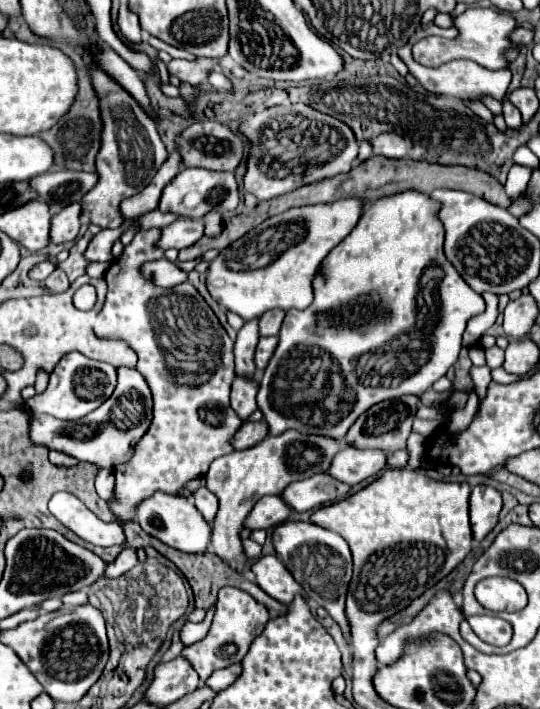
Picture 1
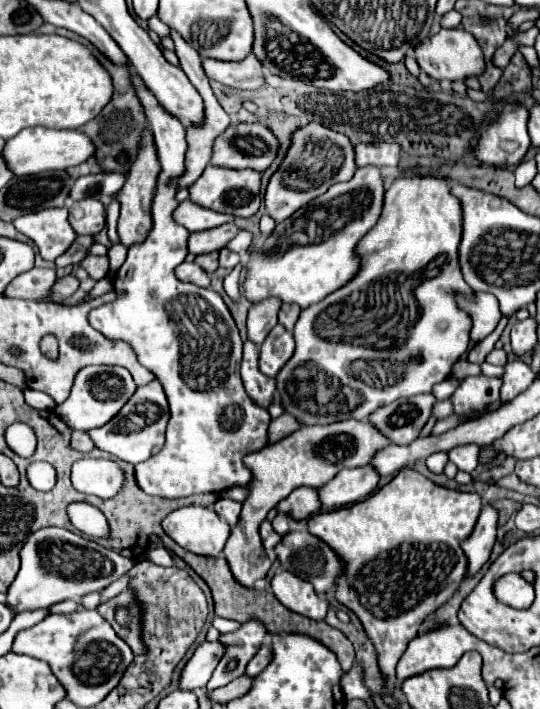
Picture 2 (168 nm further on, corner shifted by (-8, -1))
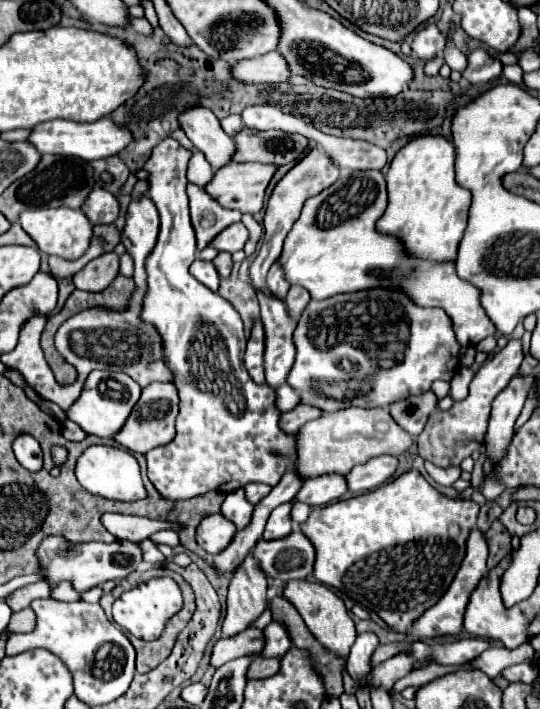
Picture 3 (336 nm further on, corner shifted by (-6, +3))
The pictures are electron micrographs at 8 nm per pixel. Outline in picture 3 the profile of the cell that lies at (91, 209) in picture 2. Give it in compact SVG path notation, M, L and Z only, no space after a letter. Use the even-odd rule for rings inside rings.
M96 187L90 193L90 197L86 199L86 203L84 203L82 209L84 209L86 217L94 225L114 223L118 219L118 215L120 215L120 203L118 203L118 199L110 191L106 191L102 187Z

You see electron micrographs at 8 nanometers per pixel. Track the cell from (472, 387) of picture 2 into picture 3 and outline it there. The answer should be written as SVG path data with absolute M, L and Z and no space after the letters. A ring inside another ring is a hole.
M510 339L508 345L498 351L492 359L488 359L476 373L474 381L470 383L470 393L466 399L456 401L448 411L436 411L430 415L422 435L418 435L416 445L418 453L424 461L430 461L438 467L450 467L450 465L460 465L466 457L470 457L474 451L478 451L484 443L486 427L488 427L488 417L490 417L490 405L494 397L510 383L510 379L518 373L518 367L522 363L522 345L520 341Z

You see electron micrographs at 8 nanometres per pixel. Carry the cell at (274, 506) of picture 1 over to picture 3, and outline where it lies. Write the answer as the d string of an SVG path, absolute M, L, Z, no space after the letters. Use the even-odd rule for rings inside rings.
M320 475L316 479L308 479L298 491L296 499L308 503L310 507L322 507L346 493L344 475Z

